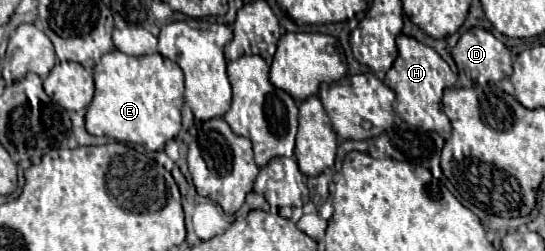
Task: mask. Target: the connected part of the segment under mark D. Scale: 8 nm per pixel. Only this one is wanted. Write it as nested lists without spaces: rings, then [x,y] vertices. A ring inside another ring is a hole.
[[[484,29],[466,31],[452,49],[452,57],[460,76],[473,84],[476,79],[478,85],[492,85],[512,75],[508,47]]]

